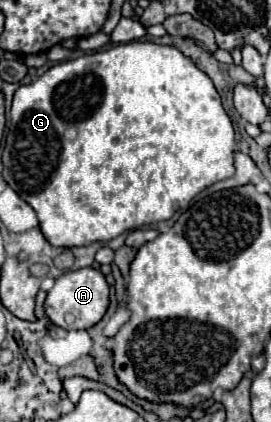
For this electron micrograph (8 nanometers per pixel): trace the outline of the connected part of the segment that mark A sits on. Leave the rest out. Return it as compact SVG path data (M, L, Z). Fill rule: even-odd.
M97 268L69 270L55 278L55 286L45 298L45 316L59 328L65 330L87 330L101 320L109 306L109 284Z

